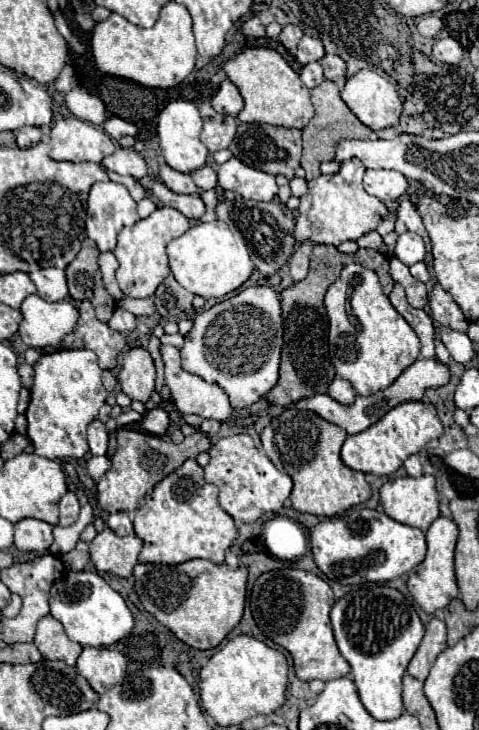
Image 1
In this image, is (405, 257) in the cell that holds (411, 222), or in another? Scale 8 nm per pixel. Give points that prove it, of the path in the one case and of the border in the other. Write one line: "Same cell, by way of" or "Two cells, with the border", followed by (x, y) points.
Two cells, with the border (399, 234), (405, 233), (405, 231), (412, 231), (413, 233), (417, 233), (417, 235), (420, 235), (424, 239), (426, 245), (426, 255)

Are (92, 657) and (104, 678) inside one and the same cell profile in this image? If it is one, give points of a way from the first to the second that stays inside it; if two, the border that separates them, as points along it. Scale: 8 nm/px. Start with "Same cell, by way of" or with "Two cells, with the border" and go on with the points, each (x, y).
Same cell, by way of (99, 668)

